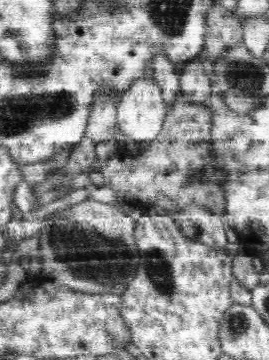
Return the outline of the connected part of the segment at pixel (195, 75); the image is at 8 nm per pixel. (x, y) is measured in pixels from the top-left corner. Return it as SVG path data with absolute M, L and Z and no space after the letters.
M200 58L185 63L178 70L179 85L183 96L194 104L208 102L208 98L213 94L213 84L211 78L203 67L203 60Z

